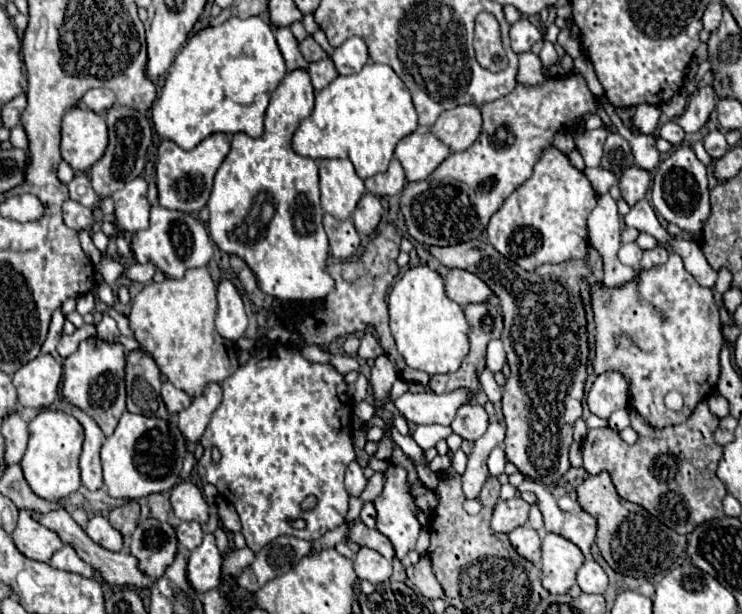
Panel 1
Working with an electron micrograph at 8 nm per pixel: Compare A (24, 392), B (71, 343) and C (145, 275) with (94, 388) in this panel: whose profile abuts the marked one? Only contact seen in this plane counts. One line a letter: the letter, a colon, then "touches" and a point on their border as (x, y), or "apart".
A: touches (62, 372)
B: touches (78, 346)
C: apart

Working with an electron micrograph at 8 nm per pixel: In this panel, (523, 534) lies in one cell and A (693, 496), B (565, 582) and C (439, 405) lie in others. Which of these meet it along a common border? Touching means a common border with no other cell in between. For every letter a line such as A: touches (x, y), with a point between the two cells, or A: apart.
A: apart
B: touches (540, 549)
C: apart

